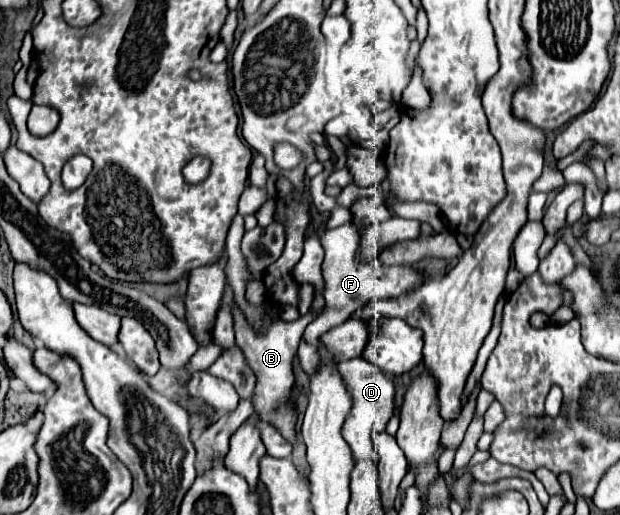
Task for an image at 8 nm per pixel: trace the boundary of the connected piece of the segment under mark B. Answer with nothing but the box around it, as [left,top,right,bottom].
[221,286,321,478]

